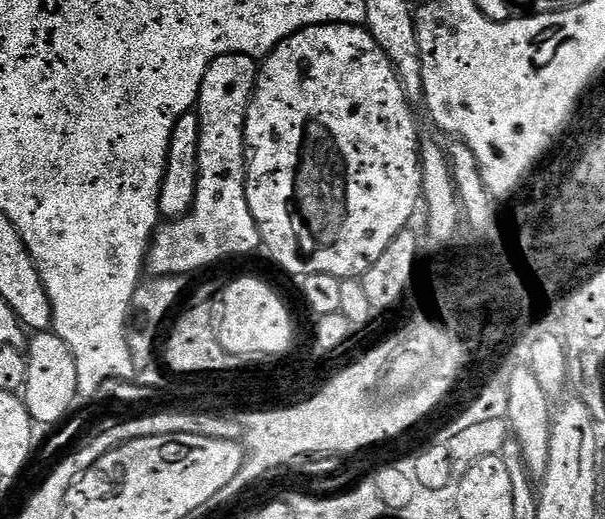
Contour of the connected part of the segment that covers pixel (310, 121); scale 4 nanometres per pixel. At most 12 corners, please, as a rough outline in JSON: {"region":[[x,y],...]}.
{"region":[[364,25],[260,63],[245,191],[289,274],[361,278],[421,202]]}

